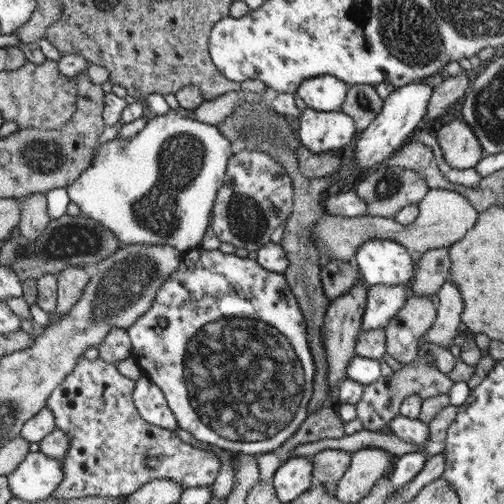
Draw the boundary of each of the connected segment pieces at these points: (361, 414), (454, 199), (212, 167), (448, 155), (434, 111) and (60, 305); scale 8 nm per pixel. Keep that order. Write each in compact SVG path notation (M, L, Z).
M413 362L413 364L401 364L399 372L393 372L393 376L389 378L377 378L375 382L367 384L361 388L361 396L359 402L353 404L355 410L355 418L361 422L361 428L365 432L381 432L383 428L389 426L391 420L395 420L399 416L399 406L405 398L409 396L417 396L419 400L429 400L429 398L437 398L437 396L445 396L451 390L453 382L447 380L445 374L441 374L433 364L427 362Z
M429 190L421 200L419 200L419 216L407 226L397 224L395 220L389 218L373 218L373 216L329 216L323 214L313 226L309 234L309 244L317 250L319 258L327 256L329 262L353 262L357 250L361 244L369 240L393 240L413 252L415 256L431 250L431 248L441 248L441 246L451 246L453 242L461 240L469 228L475 226L477 222L477 210L467 202L461 194L455 190Z
M175 110L165 116L155 116L147 120L143 130L139 130L129 140L109 140L97 146L99 152L93 164L67 186L69 202L81 208L81 214L93 218L115 232L121 246L127 244L165 244L177 248L181 254L195 250L203 230L211 224L211 212L217 192L225 186L225 172L231 154L229 140L221 132L203 122L181 118Z
M449 122L437 132L437 144L443 152L445 162L451 168L473 168L483 156L485 150L481 148L477 136L473 134L467 122Z
M461 72L457 76L445 76L443 82L433 90L431 98L429 98L429 106L427 106L427 114L423 118L423 122L433 122L437 118L441 118L443 114L449 112L449 108L459 100L463 98L465 90L469 88L471 84L471 72Z
M83 264L67 266L57 274L57 314L49 314L51 322L59 320L67 312L67 308L71 308L79 300L89 278L91 278L91 268Z

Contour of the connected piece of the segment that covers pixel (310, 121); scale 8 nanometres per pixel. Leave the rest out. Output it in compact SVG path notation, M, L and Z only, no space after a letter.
M305 110L301 112L299 120L299 140L313 154L333 152L337 148L347 146L355 140L357 128L351 116L339 112L317 112Z

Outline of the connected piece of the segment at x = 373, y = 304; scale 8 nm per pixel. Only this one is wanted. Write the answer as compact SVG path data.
M369 286L361 332L383 330L387 322L403 308L407 298L409 296L403 286Z

